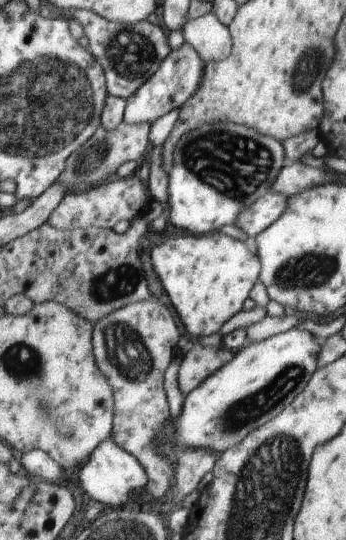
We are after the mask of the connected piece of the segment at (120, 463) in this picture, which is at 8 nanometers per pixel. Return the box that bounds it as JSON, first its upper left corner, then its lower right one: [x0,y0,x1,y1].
[79,437,148,508]

